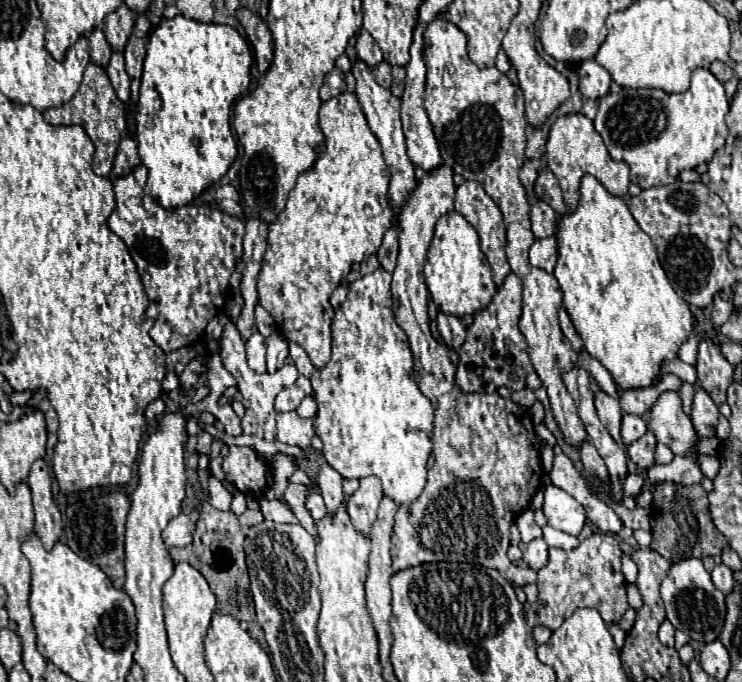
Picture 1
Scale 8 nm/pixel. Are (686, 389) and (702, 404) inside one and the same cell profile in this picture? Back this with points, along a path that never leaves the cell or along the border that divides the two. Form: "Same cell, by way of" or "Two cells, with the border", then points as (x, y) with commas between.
Two cells, with the border (690, 415), (692, 410), (693, 398), (695, 397), (697, 386)

